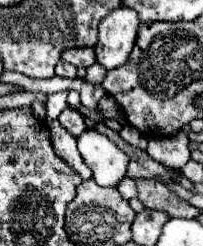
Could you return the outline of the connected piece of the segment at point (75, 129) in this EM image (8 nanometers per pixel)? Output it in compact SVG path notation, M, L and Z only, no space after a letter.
M67 107L67 109L59 115L59 123L61 123L73 137L79 137L79 135L85 131L85 119L83 119L83 115L81 115L77 109L71 109L71 107Z

